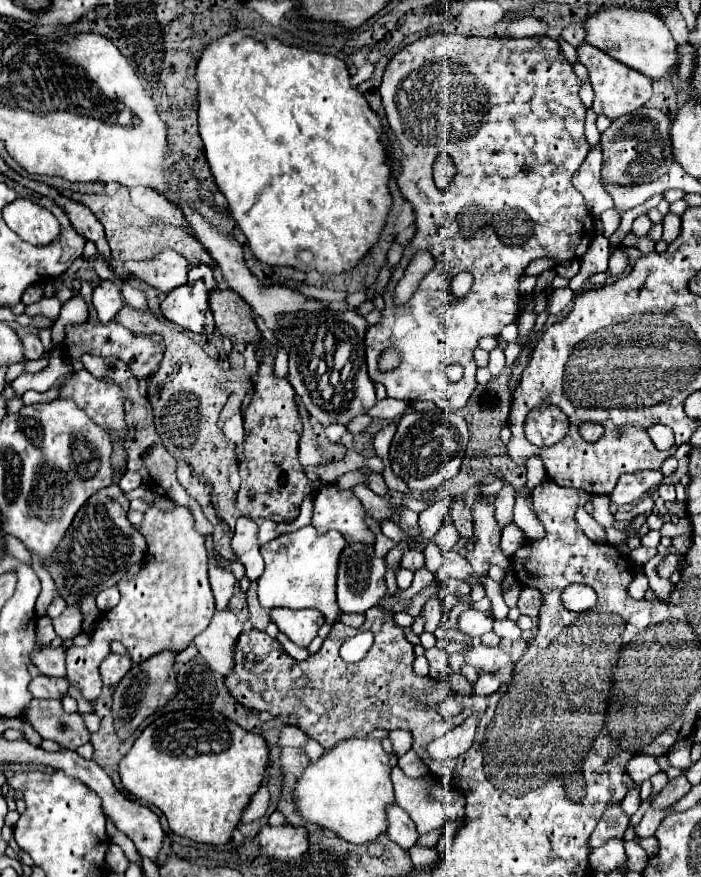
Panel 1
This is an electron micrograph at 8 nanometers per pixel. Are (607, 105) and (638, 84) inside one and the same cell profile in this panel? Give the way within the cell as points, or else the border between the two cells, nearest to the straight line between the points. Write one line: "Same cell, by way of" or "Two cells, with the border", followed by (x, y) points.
Same cell, by way of (620, 86)

